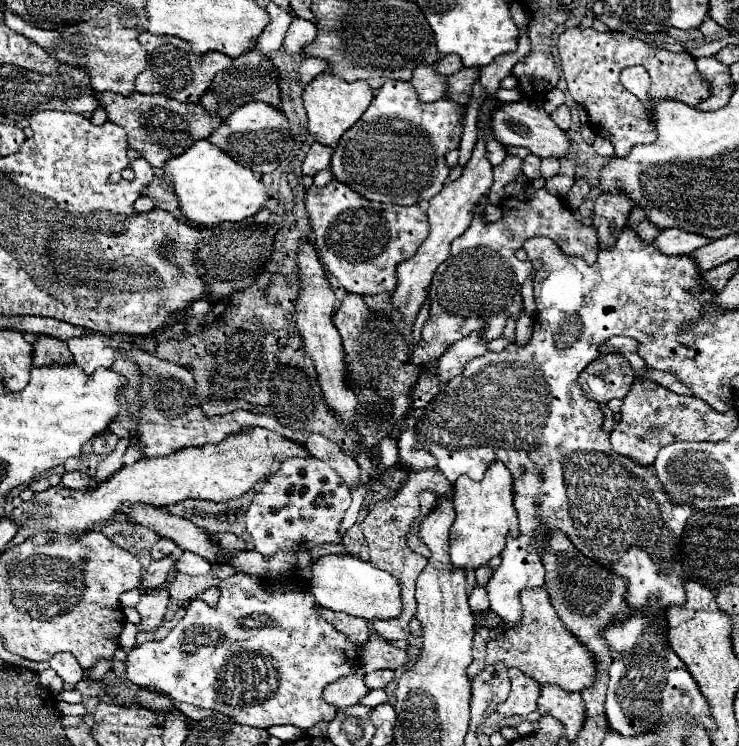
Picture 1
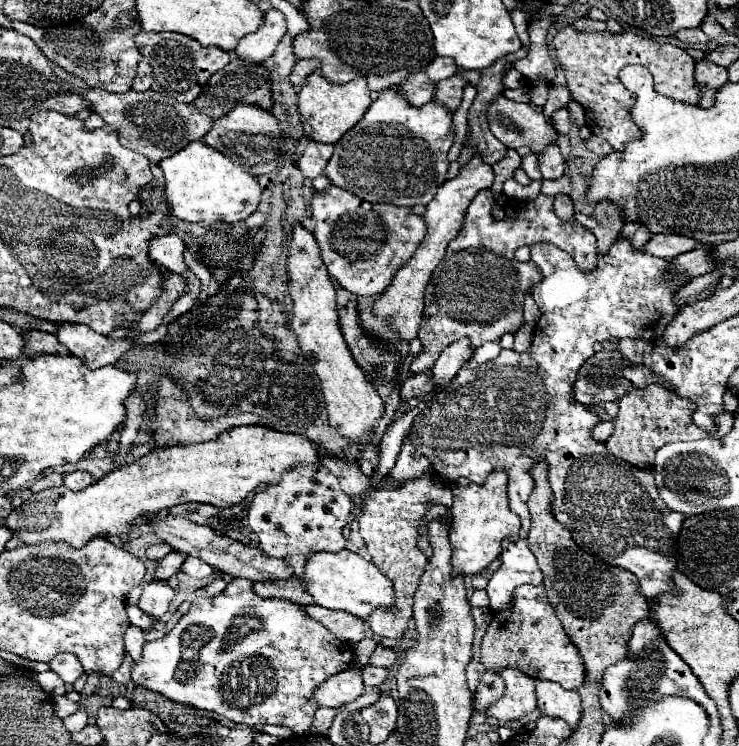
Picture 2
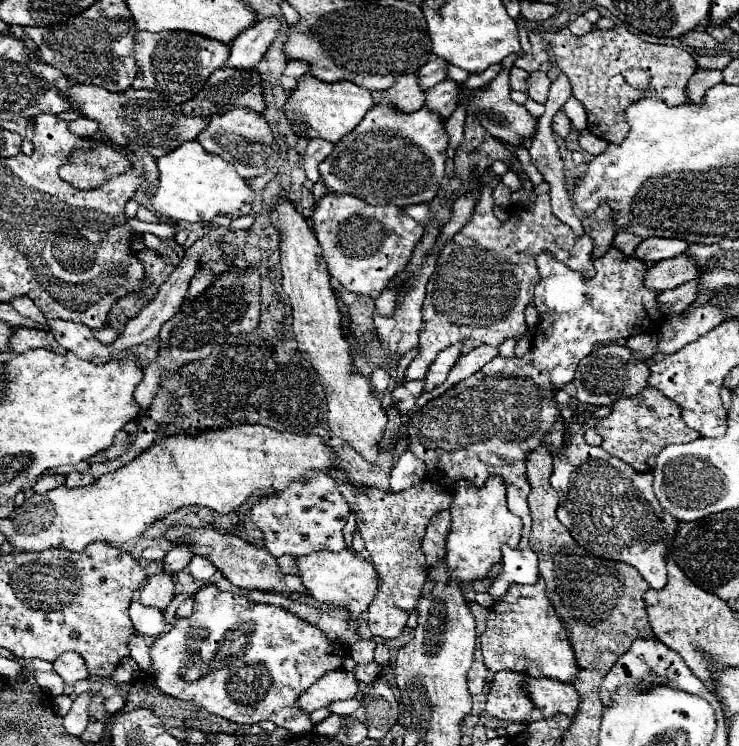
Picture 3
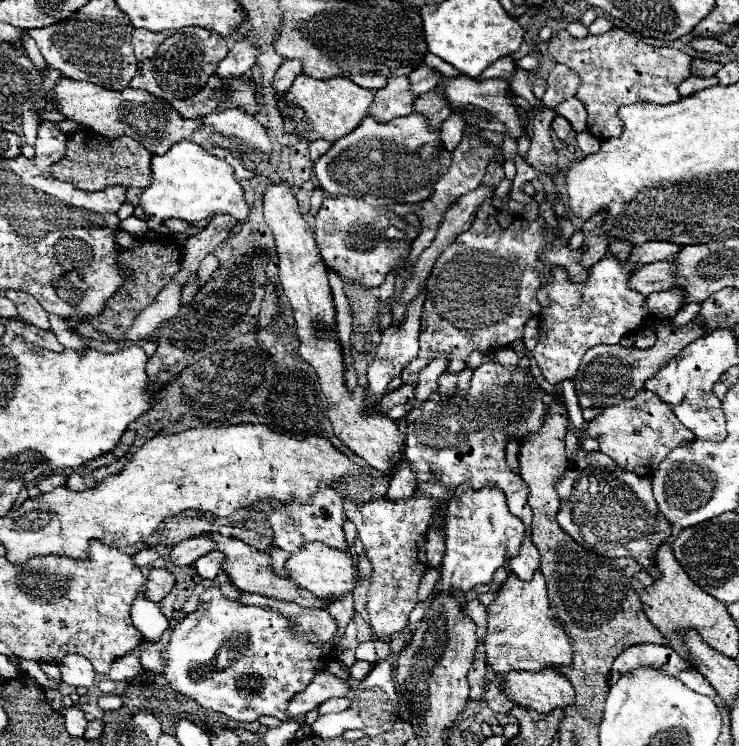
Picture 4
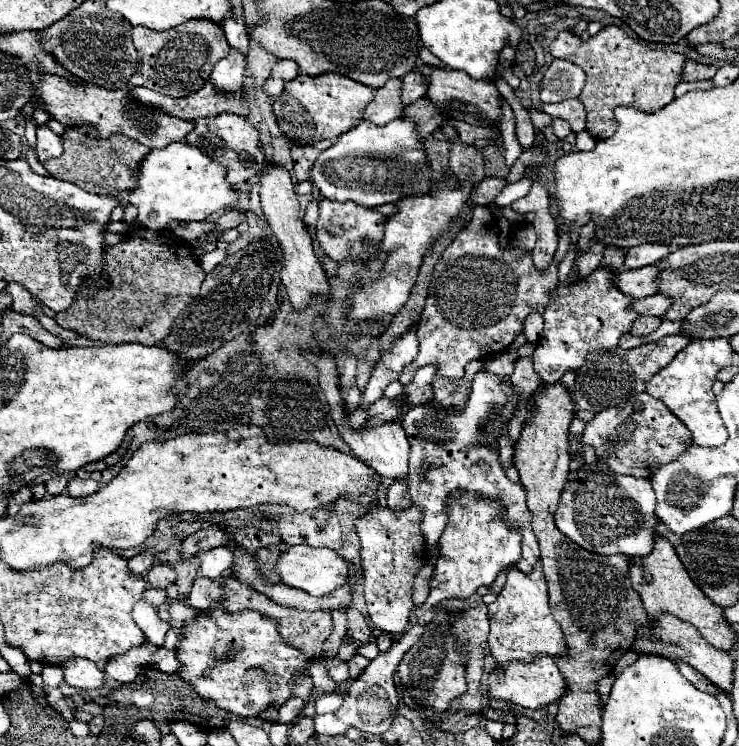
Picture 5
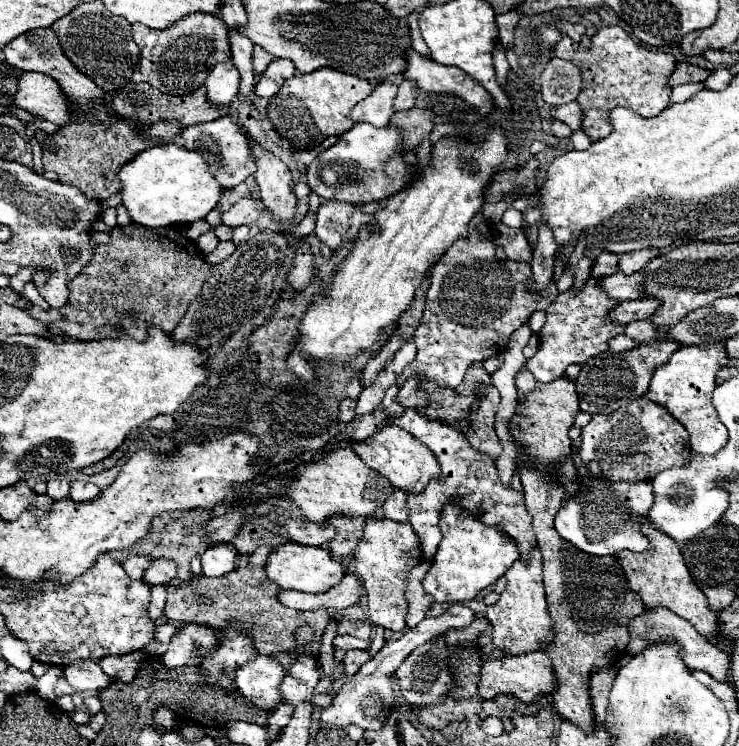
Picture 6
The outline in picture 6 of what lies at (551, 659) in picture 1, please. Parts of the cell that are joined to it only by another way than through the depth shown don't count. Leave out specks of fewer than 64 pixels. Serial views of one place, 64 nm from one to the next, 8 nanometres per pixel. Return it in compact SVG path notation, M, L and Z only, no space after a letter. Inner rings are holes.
M532 550L528 564L516 560L508 570L508 586L500 594L500 600L486 608L486 618L492 624L492 644L504 656L518 656L536 650L544 650L552 642L552 620L548 616L546 594L542 584L542 556L540 550Z

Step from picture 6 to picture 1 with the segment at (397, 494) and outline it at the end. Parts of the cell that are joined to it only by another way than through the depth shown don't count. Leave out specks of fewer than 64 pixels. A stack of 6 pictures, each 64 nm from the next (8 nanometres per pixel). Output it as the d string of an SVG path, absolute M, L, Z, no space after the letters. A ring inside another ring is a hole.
M414 426L404 428L400 432L398 448L400 448L400 462L408 470L420 470L420 468L432 468L432 466L436 466L436 458L432 458L430 452L426 452L424 448L418 448L416 446Z

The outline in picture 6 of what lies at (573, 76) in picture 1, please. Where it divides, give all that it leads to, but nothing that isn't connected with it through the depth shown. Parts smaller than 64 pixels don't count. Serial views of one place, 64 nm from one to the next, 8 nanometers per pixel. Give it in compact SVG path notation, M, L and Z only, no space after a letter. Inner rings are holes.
M620 26L600 28L592 36L590 48L576 44L570 36L562 36L552 48L552 54L564 60L570 60L582 70L584 82L582 92L578 96L578 104L582 106L584 120L582 130L596 142L608 130L608 114L616 106L626 106L644 118L658 116L670 100L672 88L668 80L676 70L676 58L664 52L652 52L636 44Z

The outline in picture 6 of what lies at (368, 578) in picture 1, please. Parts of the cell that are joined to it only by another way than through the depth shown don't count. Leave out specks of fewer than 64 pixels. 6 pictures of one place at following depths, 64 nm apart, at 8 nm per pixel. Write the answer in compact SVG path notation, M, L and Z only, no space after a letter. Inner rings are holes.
M292 542L278 546L270 554L266 572L268 572L268 578L272 578L280 588L308 592L308 594L320 594L320 592L330 590L332 586L340 584L342 576L346 574L344 566L338 560L334 560L334 556L328 550L308 548L308 546L300 546L300 544L292 544Z

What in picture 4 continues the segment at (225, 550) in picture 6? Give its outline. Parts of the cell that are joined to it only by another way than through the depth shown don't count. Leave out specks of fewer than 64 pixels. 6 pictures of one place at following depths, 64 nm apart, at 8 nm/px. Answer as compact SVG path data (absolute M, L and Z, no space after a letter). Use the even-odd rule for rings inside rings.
M212 550L212 552L200 556L200 558L194 562L194 570L196 570L196 574L198 574L200 578L212 580L212 578L216 578L218 572L222 570L222 562L224 562L224 556L220 556L220 552Z

